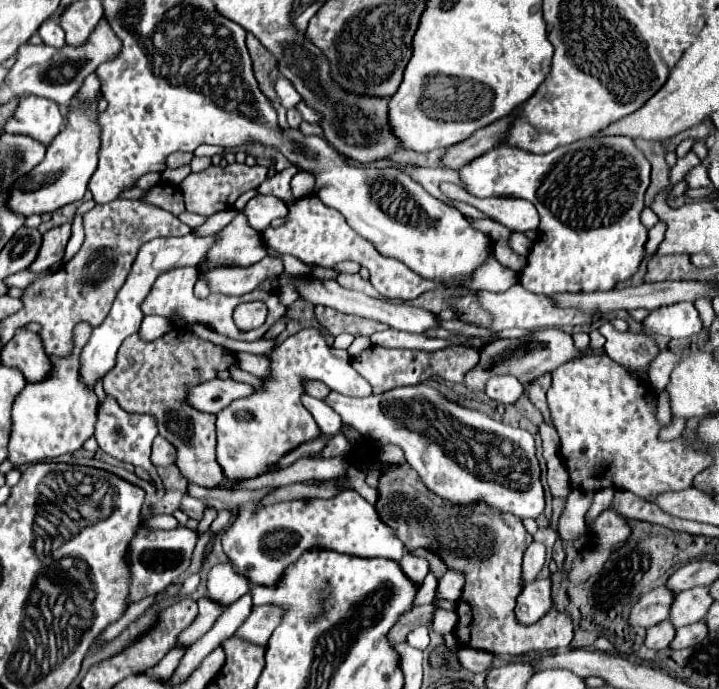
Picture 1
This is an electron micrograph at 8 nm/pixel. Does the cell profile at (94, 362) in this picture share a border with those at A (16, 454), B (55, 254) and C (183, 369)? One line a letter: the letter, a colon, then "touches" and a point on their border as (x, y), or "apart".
A: touches (79, 363)
B: apart
C: touches (117, 352)

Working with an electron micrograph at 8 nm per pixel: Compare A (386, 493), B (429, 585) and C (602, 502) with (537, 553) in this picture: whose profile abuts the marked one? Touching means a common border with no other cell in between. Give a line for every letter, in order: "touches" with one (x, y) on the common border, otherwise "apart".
A: touches (522, 561)
B: apart
C: apart

